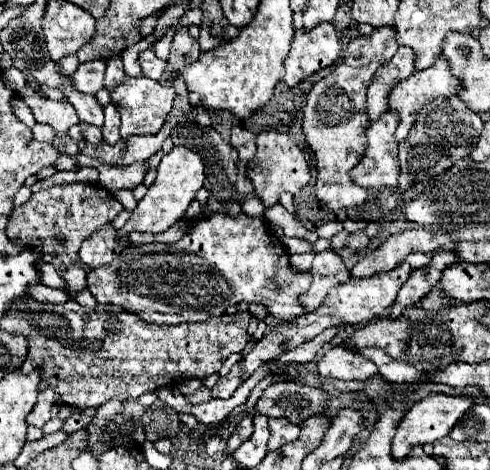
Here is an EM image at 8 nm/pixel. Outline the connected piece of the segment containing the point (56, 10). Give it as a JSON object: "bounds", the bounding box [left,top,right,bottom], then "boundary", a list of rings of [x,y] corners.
{"bounds":[42,1,94,61],"boundary":[[[48,1],[42,31],[52,61],[76,55],[94,37],[94,17],[68,1]]]}

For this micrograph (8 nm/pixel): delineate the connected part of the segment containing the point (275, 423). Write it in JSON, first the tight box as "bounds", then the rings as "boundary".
{"bounds":[268,419,300,451],"boundary":[[[270,419],[270,439],[268,439],[268,451],[276,451],[284,445],[284,441],[296,441],[296,431],[300,431],[296,425],[292,425],[286,419]]]}

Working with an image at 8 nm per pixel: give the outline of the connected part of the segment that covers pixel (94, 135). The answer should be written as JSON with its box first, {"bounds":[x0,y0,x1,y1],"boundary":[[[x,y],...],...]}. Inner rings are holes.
{"bounds":[80,123,104,145],"boundary":[[[80,123],[80,127],[82,127],[82,133],[84,133],[84,141],[88,141],[92,145],[102,145],[104,139],[102,139],[102,131],[98,127],[88,125],[88,123]]]}

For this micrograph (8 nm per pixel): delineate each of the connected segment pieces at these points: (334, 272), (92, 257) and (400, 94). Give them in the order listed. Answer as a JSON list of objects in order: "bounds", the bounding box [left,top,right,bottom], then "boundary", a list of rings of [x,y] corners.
[{"bounds":[300,251,350,311],"boundary":[[[322,251],[314,257],[312,261],[312,269],[310,269],[314,281],[312,287],[300,297],[300,303],[306,307],[306,311],[314,311],[318,309],[318,305],[322,305],[326,293],[336,287],[342,285],[350,279],[350,269],[346,267],[346,263],[334,253],[334,251]]]},{"bounds":[80,223,124,271],"boundary":[[[112,223],[104,225],[100,231],[96,231],[90,239],[86,239],[80,247],[80,261],[84,263],[84,269],[90,271],[94,267],[102,267],[110,261],[114,261],[114,257],[118,253],[122,253],[124,247],[118,247],[120,241],[116,239],[116,231],[112,227]]]},{"bounds":[388,53,462,141],"boundary":[[[442,53],[436,57],[434,65],[430,65],[428,69],[422,69],[422,71],[414,71],[408,79],[400,81],[394,87],[394,91],[390,95],[390,101],[388,101],[388,107],[400,113],[400,125],[396,129],[396,139],[398,141],[406,139],[406,133],[410,131],[410,127],[412,127],[412,123],[414,123],[414,119],[420,113],[422,107],[426,107],[434,99],[450,99],[452,95],[456,95],[460,91],[460,87],[462,87],[462,81],[458,81],[450,73],[450,65],[448,65],[448,61],[446,61],[446,57]]]}]

